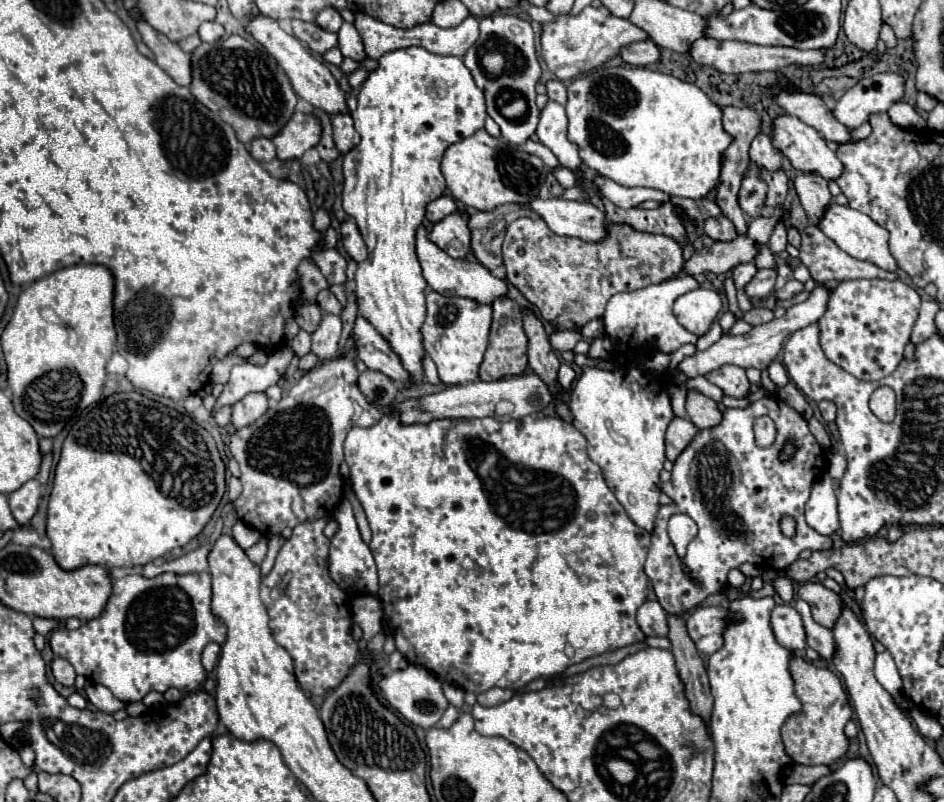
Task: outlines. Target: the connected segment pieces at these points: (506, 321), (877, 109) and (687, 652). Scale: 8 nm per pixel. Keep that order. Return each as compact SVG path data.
M501 297L493 301L493 325L489 335L489 347L485 351L483 363L479 367L481 381L497 381L505 375L521 375L527 369L527 335L523 331L523 311L521 307L509 299Z
M873 75L851 87L831 109L833 117L849 131L861 127L873 113L885 113L903 97L903 77Z
M669 615L669 641L671 651L675 655L679 677L685 685L687 699L691 703L691 711L705 721L709 721L711 709L713 709L713 697L709 691L707 681L707 669L703 665L703 659L697 653L697 647L693 641L689 641L689 633L685 633L685 617Z

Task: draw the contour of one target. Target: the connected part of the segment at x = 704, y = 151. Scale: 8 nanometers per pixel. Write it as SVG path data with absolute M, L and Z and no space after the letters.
M597 67L569 85L569 101L565 105L569 117L569 141L579 145L579 157L599 175L613 179L625 187L651 187L671 197L703 199L721 183L721 153L733 143L723 129L723 111L697 85L685 83L673 75L665 75L647 67Z

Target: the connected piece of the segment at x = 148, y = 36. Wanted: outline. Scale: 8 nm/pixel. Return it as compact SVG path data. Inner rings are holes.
M133 9L131 17L137 21L137 29L143 37L143 43L155 53L157 65L163 67L163 71L169 73L177 85L189 87L189 81L193 79L191 61L189 61L191 55L181 51L179 45L171 43L165 35L153 31L149 23L145 23L143 19L137 19L137 13L139 13L139 9Z

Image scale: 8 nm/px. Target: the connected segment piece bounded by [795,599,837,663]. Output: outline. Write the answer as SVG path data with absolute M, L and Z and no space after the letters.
M797 599L795 609L803 617L803 625L805 625L805 631L807 631L807 645L811 649L815 649L827 663L833 663L833 657L835 657L835 651L837 651L837 643L833 639L833 633L813 621L811 609L803 599Z

